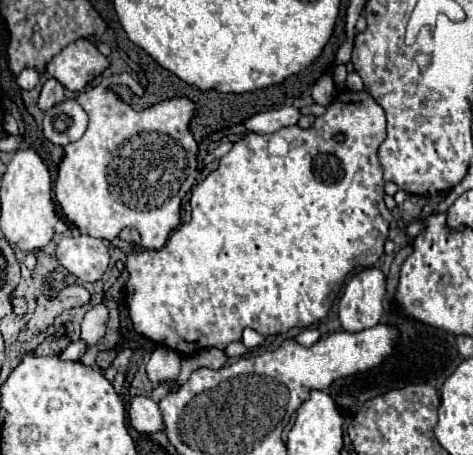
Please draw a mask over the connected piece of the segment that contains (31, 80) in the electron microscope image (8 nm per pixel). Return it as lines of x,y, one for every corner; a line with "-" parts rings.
24,69
24,71
18,75
18,79
16,79
16,81
18,81
20,89
30,91
30,89
34,89
34,87
36,87
38,79
40,79
40,75
38,75
34,69

